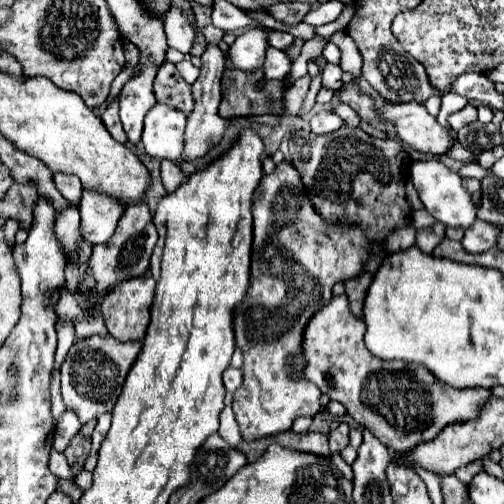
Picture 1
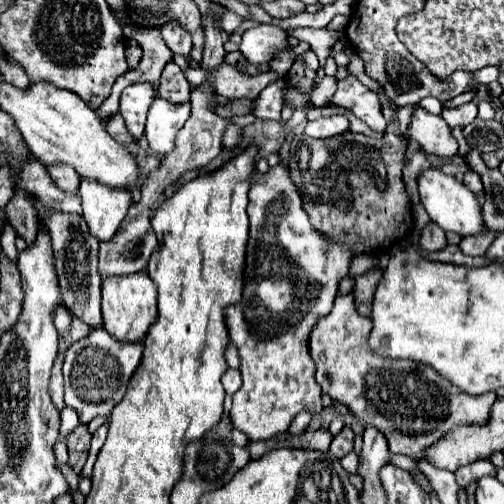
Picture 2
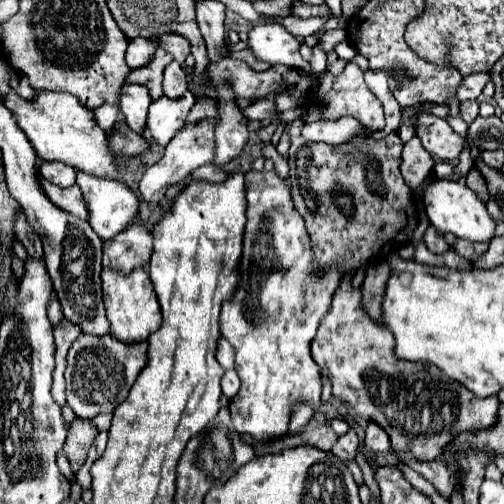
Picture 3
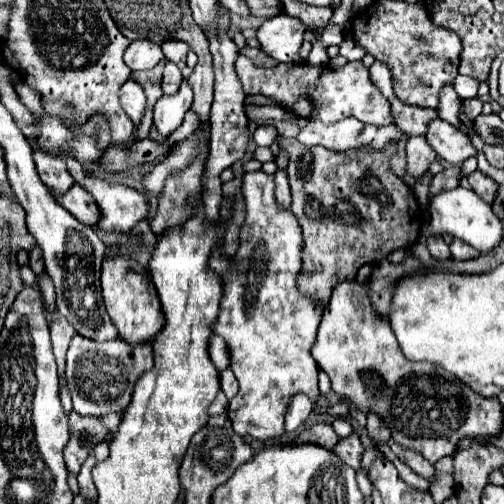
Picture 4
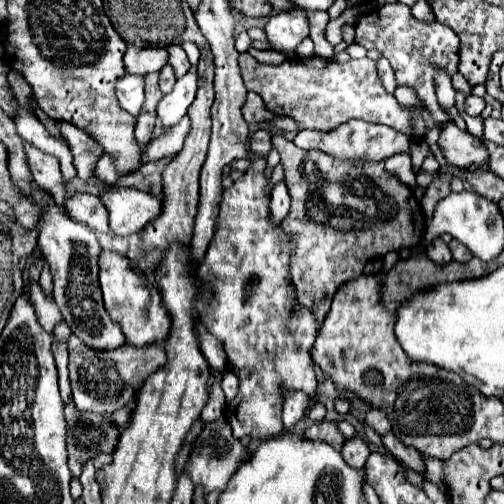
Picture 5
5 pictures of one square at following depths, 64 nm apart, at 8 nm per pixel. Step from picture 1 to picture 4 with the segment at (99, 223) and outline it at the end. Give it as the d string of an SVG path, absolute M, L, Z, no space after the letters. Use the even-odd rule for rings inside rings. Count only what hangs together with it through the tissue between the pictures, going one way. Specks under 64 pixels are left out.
M64 156L64 162L66 162L66 168L68 168L68 172L72 174L72 178L74 178L76 182L80 182L80 184L94 196L96 204L100 206L100 210L102 210L102 220L100 220L98 228L100 228L102 232L128 234L128 232L132 232L132 228L134 228L140 220L146 220L146 218L148 218L148 214L150 214L150 200L148 200L142 192L138 192L138 190L134 190L134 188L128 188L128 186L122 186L122 184L112 184L112 182L106 182L106 180L90 178L90 176L82 170L82 166L80 166L74 158L70 158L70 156Z

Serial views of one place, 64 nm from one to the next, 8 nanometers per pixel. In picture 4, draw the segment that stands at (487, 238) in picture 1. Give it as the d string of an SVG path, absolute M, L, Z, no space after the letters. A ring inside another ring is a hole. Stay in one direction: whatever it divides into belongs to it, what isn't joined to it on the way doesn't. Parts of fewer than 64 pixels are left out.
M454 240L450 244L450 252L452 252L452 258L456 258L456 260L470 260L470 258L480 256L476 250L470 248L470 244L464 244L462 240Z

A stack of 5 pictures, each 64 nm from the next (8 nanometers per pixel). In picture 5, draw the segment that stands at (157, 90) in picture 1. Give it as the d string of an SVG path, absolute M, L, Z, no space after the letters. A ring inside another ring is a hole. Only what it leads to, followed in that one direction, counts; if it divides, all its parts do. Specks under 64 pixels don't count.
M166 64L166 66L160 70L160 90L162 90L162 94L172 92L174 84L176 84L176 76L174 76L174 72L172 72L172 66Z

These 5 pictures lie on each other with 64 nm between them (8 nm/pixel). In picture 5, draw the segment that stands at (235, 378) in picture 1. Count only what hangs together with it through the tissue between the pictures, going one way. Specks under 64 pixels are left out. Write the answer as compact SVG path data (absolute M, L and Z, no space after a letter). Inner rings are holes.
M228 372L228 374L224 376L224 380L222 380L222 390L224 390L226 400L232 402L232 398L234 398L236 392L238 392L238 378L236 378L234 372Z

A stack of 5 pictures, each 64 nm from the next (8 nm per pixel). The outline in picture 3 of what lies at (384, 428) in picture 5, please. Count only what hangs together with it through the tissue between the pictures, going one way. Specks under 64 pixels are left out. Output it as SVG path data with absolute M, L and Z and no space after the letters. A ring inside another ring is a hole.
M370 420L368 428L366 428L366 448L370 448L372 452L390 452L390 440L388 434L384 432L384 428L380 428L374 420Z

